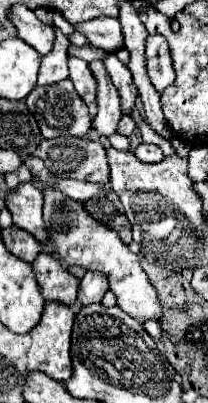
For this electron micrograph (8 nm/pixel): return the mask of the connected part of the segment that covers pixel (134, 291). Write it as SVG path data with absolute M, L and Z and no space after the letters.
M45 187L43 191L43 219L45 219L45 231L49 231L49 241L55 245L55 253L61 261L67 265L79 265L87 271L101 273L109 281L109 289L117 297L117 305L135 317L137 321L145 319L159 319L161 317L161 305L157 299L155 287L149 283L139 257L129 251L129 247L119 239L119 235L97 223L83 207L83 203L75 199L67 199L61 191L55 187Z

